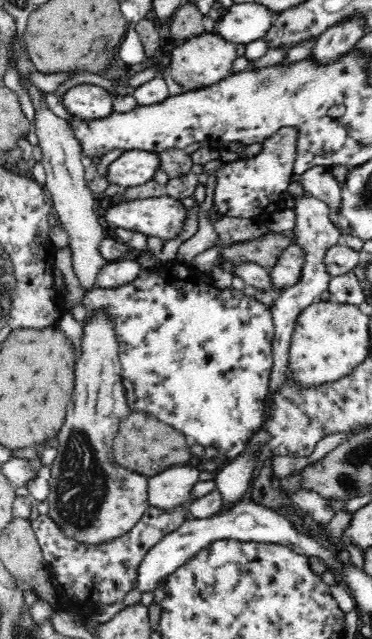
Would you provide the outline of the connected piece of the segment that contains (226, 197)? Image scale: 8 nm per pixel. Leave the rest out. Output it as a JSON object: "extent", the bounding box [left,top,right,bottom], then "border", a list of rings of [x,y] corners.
{"extent":[210,127,297,223],"border":[[[283,127],[262,144],[263,149],[258,155],[247,160],[225,162],[225,165],[216,171],[217,183],[210,215],[212,221],[216,213],[223,213],[235,217],[250,217],[265,223],[274,211],[281,209],[283,193],[290,177],[293,176],[297,149],[296,135],[297,129]]]}

